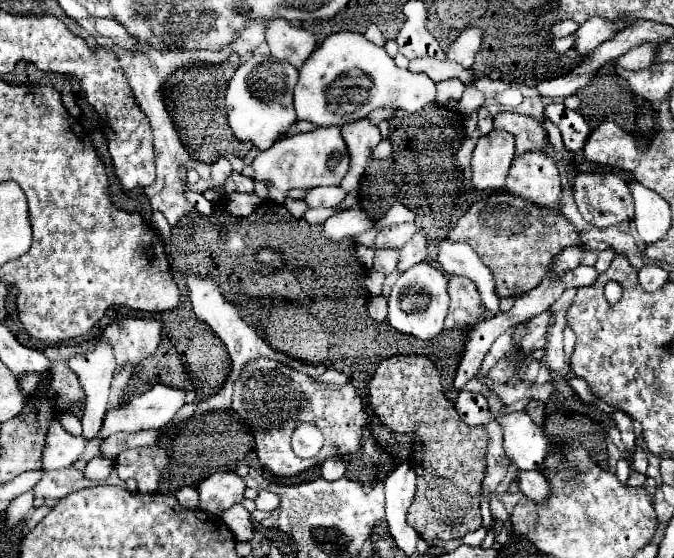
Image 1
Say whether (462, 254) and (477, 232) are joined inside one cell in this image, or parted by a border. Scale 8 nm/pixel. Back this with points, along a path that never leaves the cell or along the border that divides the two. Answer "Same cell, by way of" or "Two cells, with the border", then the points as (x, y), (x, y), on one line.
Two cells, with the border (447, 239), (455, 243), (468, 243), (469, 246), (474, 248), (482, 263), (490, 269), (493, 275), (495, 283), (493, 294), (499, 299)

